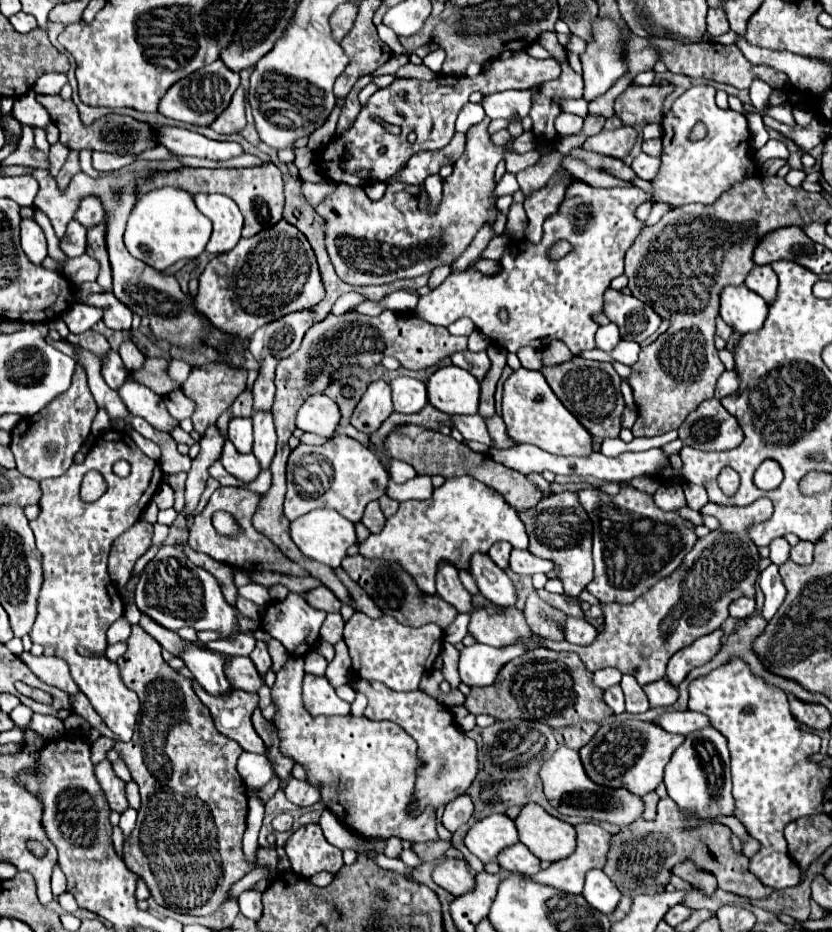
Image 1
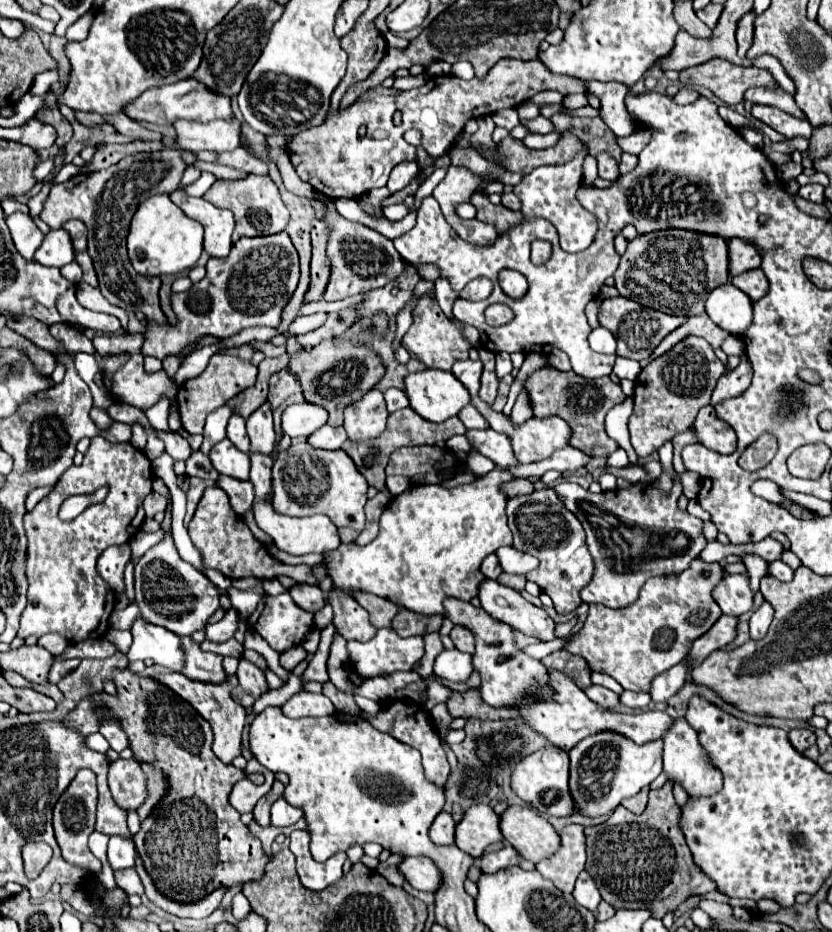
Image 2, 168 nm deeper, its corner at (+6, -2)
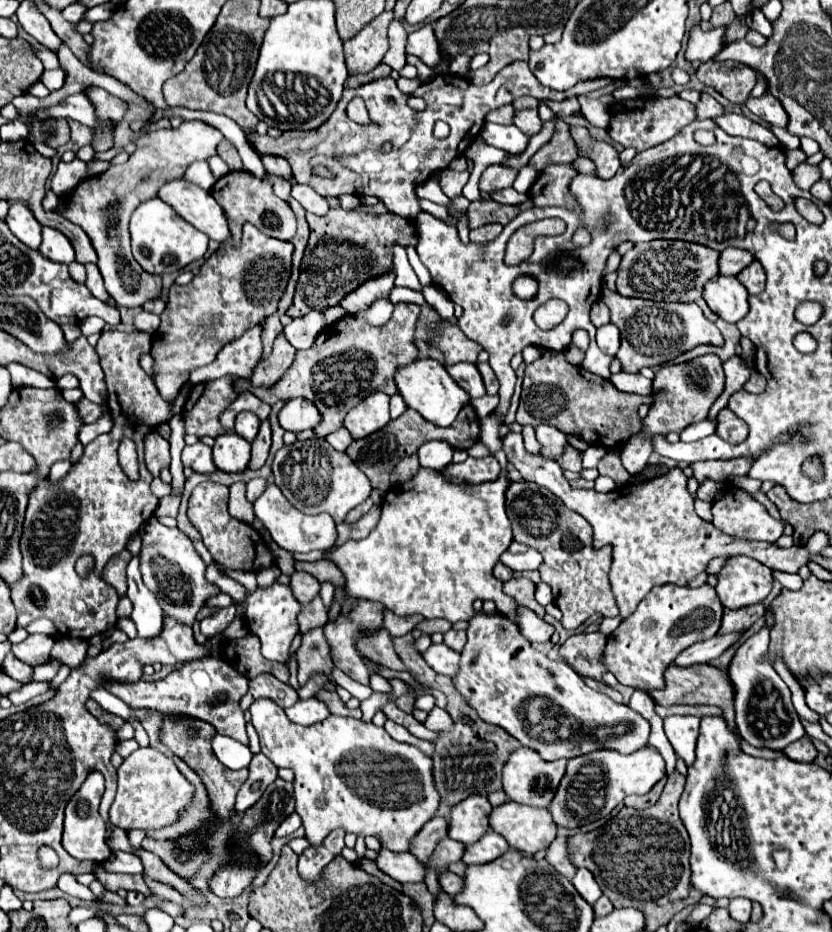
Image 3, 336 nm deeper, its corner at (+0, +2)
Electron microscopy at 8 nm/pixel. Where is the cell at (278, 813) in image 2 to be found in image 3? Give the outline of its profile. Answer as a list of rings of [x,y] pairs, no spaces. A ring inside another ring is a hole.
[[[289,814],[287,816],[287,820],[283,820],[283,824],[277,828],[277,836],[289,836],[289,834],[293,834],[297,828],[301,826],[301,818],[299,818],[299,814]]]

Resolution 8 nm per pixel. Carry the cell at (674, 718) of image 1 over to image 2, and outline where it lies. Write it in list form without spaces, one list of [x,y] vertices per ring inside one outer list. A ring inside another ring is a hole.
[[[447,598],[445,600],[447,618],[457,624],[465,626],[475,636],[475,652],[473,652],[473,670],[481,676],[479,694],[481,700],[493,708],[515,708],[521,716],[521,720],[541,734],[551,746],[557,746],[559,750],[571,750],[577,742],[585,740],[587,736],[593,736],[597,732],[617,732],[635,744],[645,744],[651,740],[661,738],[667,728],[671,726],[671,718],[665,712],[653,710],[653,712],[641,712],[641,714],[621,714],[603,706],[597,706],[597,702],[589,700],[585,692],[563,672],[559,670],[547,670],[539,660],[527,656],[523,650],[515,646],[515,634],[509,628],[509,624],[499,622],[491,618],[483,608],[475,608],[473,604]],[[543,686],[549,686],[553,690],[551,698],[543,698],[539,692]]]

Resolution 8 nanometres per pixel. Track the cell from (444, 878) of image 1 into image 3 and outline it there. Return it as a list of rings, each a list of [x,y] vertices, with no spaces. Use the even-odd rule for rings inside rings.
[[[381,848],[379,858],[377,858],[377,866],[389,874],[391,878],[399,880],[399,882],[423,882],[427,876],[427,868],[423,862],[419,862],[417,856],[413,856],[411,852],[391,852],[387,848]]]

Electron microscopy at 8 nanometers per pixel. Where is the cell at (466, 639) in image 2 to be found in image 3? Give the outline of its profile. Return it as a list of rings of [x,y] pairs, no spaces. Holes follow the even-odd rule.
[[[449,630],[449,632],[445,632],[445,644],[447,646],[451,646],[453,650],[457,650],[457,652],[461,652],[463,650],[463,646],[465,646],[465,642],[467,642],[467,632],[465,630]]]

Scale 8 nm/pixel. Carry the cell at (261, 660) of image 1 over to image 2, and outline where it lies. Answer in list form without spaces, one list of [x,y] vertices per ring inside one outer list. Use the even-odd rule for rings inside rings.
[[[241,660],[239,668],[237,668],[237,678],[239,678],[239,690],[243,692],[243,700],[239,702],[243,708],[251,708],[253,702],[269,692],[267,680],[265,680],[265,672],[261,668],[257,668],[251,662]]]

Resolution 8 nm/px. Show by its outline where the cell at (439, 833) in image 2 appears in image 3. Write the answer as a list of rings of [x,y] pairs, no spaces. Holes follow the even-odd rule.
[[[435,816],[431,818],[431,822],[427,822],[427,826],[423,826],[423,830],[417,834],[415,842],[411,844],[411,854],[415,854],[419,860],[423,860],[427,864],[429,854],[435,850],[435,846],[449,836],[449,820]]]

